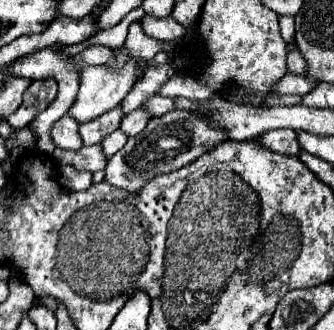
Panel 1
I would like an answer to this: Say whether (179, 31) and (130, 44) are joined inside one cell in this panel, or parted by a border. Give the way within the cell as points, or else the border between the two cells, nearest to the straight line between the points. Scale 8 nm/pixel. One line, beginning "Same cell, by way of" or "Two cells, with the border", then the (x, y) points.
Two cells, with the border (140, 21), (141, 26), (144, 32), (147, 34), (147, 36), (155, 38), (155, 40), (165, 42)

